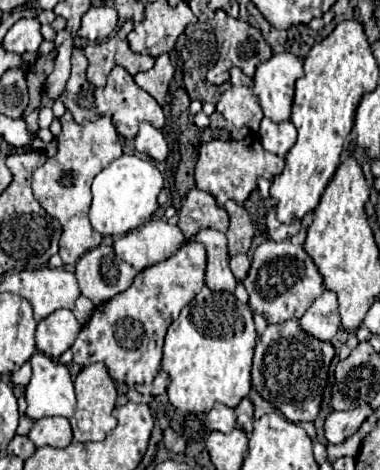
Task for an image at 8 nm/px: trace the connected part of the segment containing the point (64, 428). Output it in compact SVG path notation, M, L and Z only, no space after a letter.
M61 416L35 420L35 424L33 424L33 428L31 428L31 432L27 436L37 448L41 448L41 446L67 448L71 444L71 440L73 440L69 420L61 418Z

